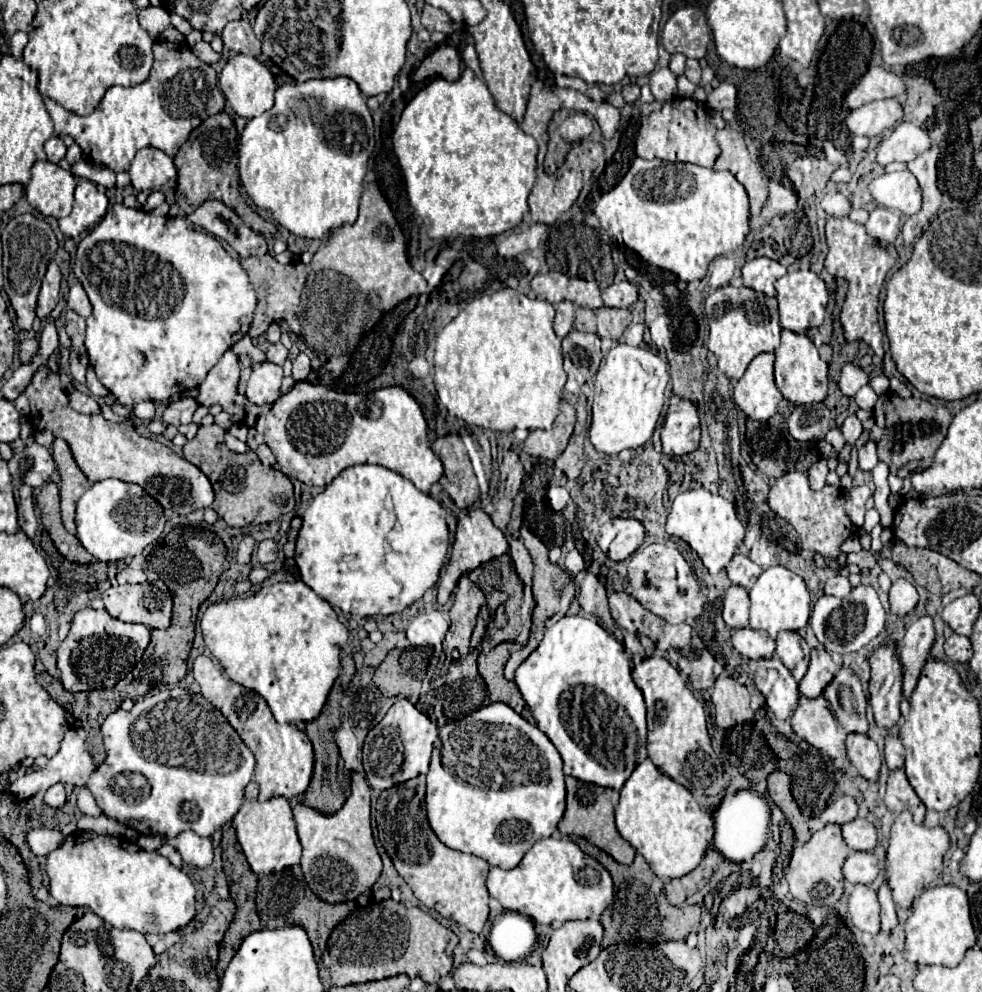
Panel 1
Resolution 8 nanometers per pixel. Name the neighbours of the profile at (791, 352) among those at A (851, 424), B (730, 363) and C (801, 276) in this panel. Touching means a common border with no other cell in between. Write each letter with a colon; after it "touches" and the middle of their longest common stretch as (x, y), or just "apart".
A: apart
B: touches (780, 341)
C: touches (794, 331)

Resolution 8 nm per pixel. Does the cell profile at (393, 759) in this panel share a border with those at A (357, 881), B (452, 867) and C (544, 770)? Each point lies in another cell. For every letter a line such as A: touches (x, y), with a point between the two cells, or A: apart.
A: touches (367, 781)
B: touches (403, 782)
C: touches (431, 751)

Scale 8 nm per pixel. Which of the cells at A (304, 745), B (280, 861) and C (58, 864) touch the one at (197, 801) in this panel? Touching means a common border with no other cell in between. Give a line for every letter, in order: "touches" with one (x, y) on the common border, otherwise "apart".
A: touches (233, 729)
B: touches (237, 811)
C: touches (176, 835)

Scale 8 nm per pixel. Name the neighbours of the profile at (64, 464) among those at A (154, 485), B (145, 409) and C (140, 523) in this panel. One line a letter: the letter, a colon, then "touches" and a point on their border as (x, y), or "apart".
A: touches (74, 459)
B: apart
C: touches (76, 507)

